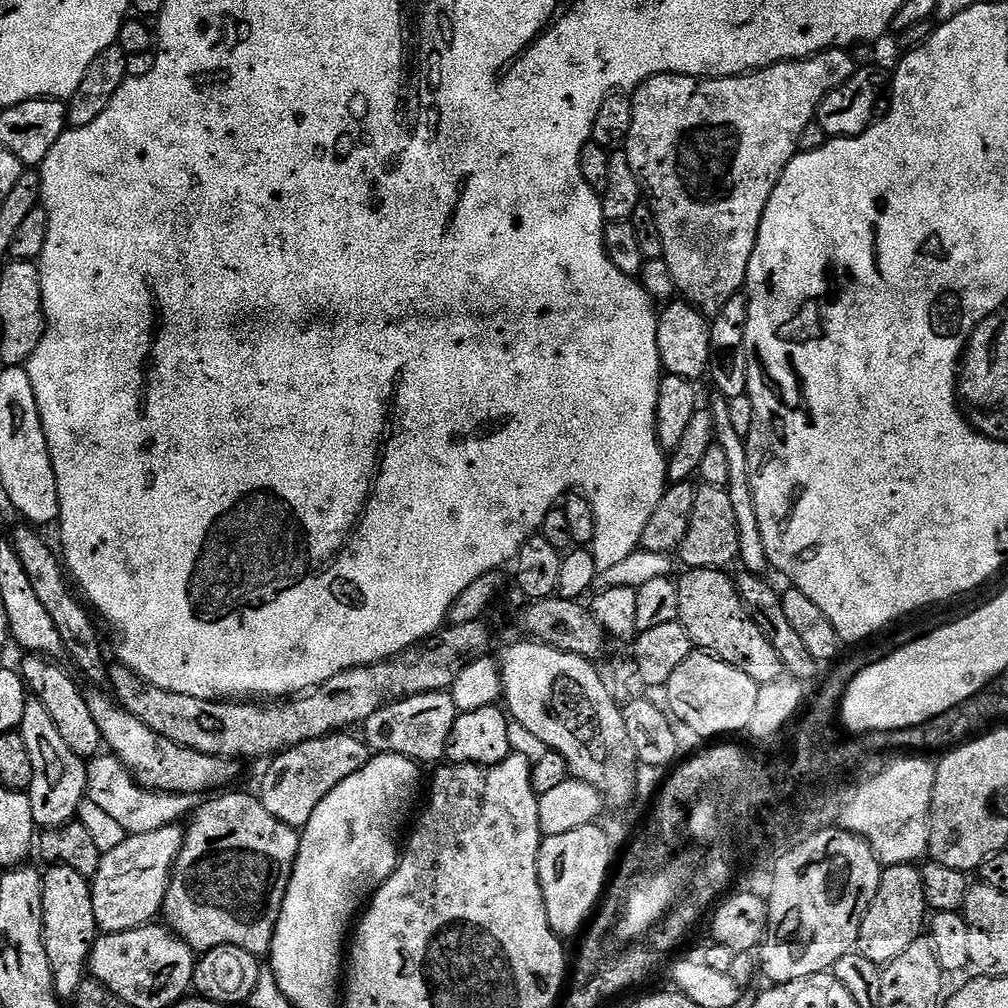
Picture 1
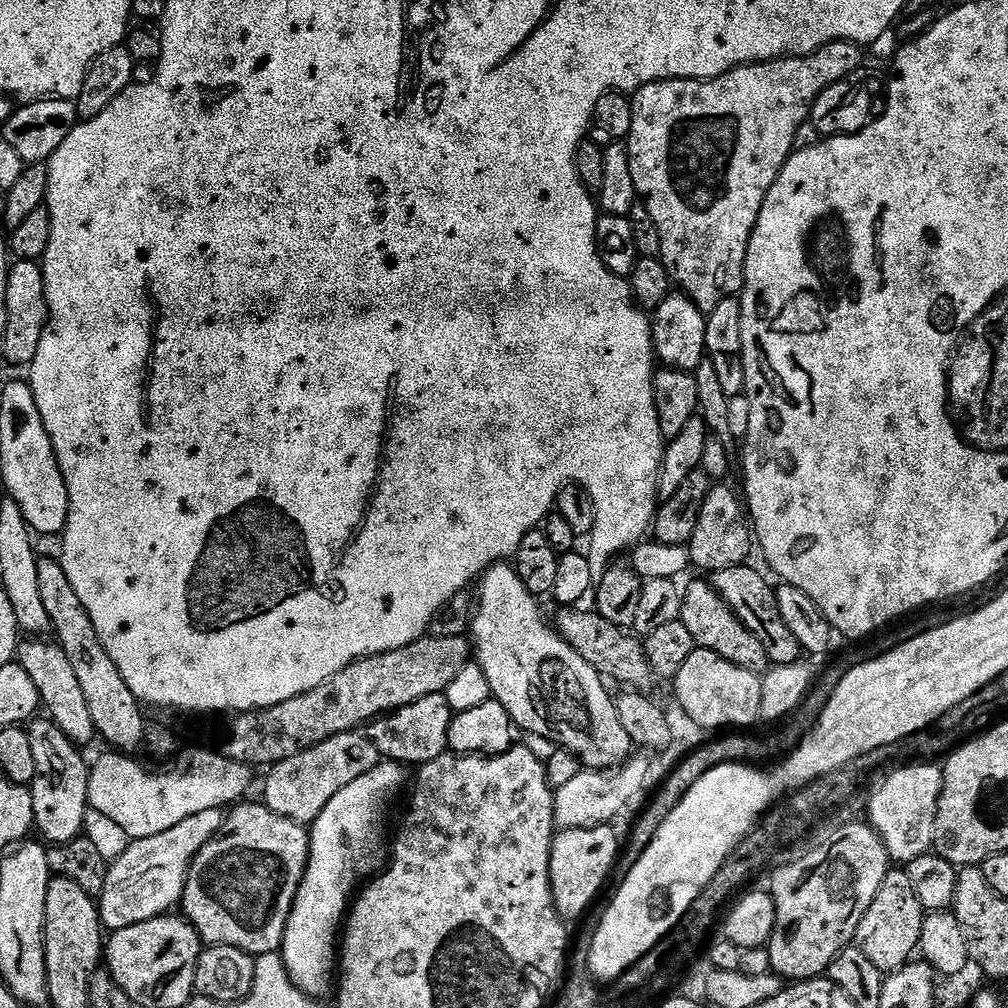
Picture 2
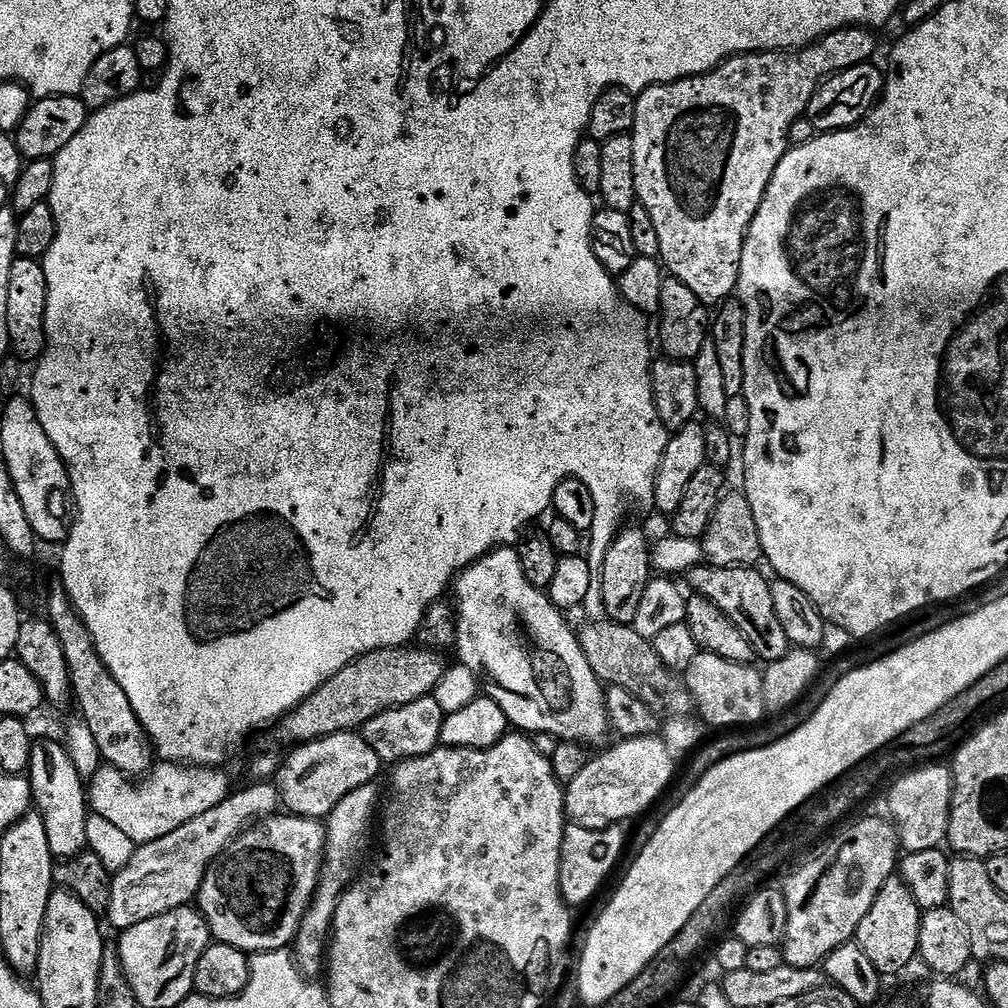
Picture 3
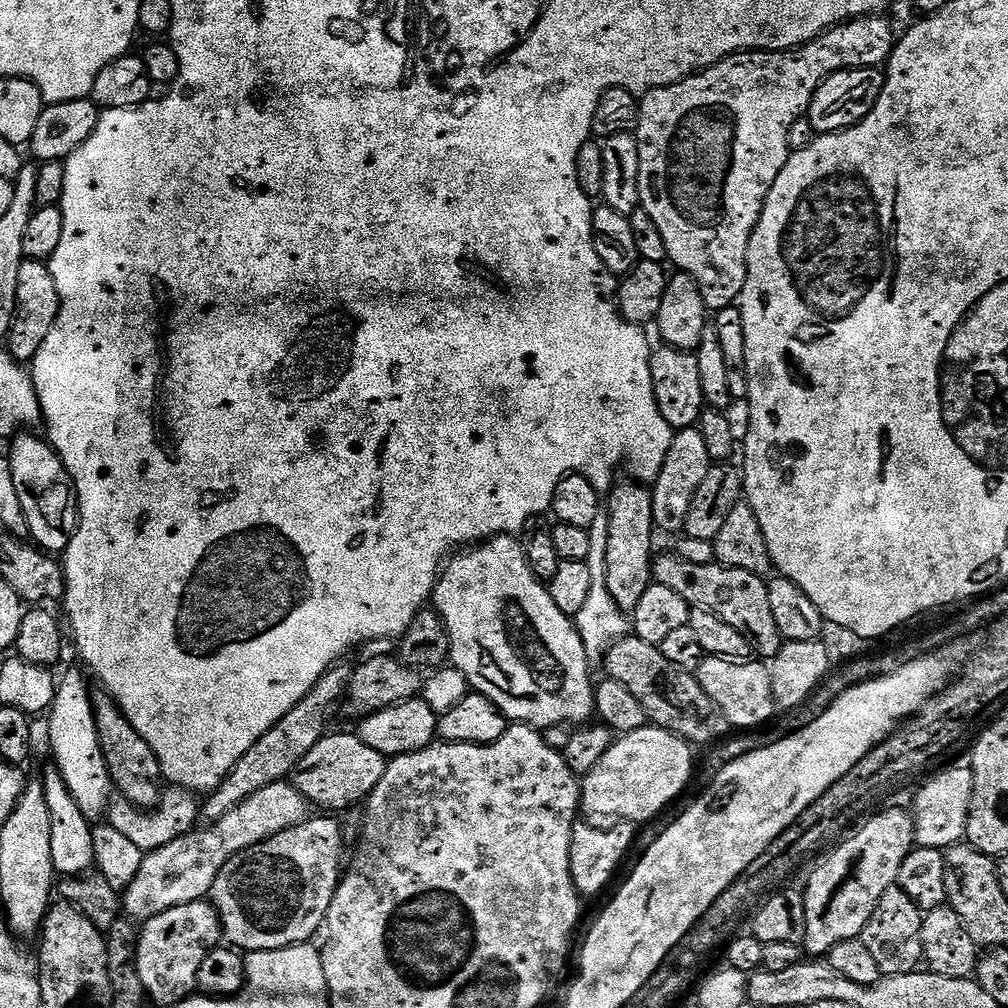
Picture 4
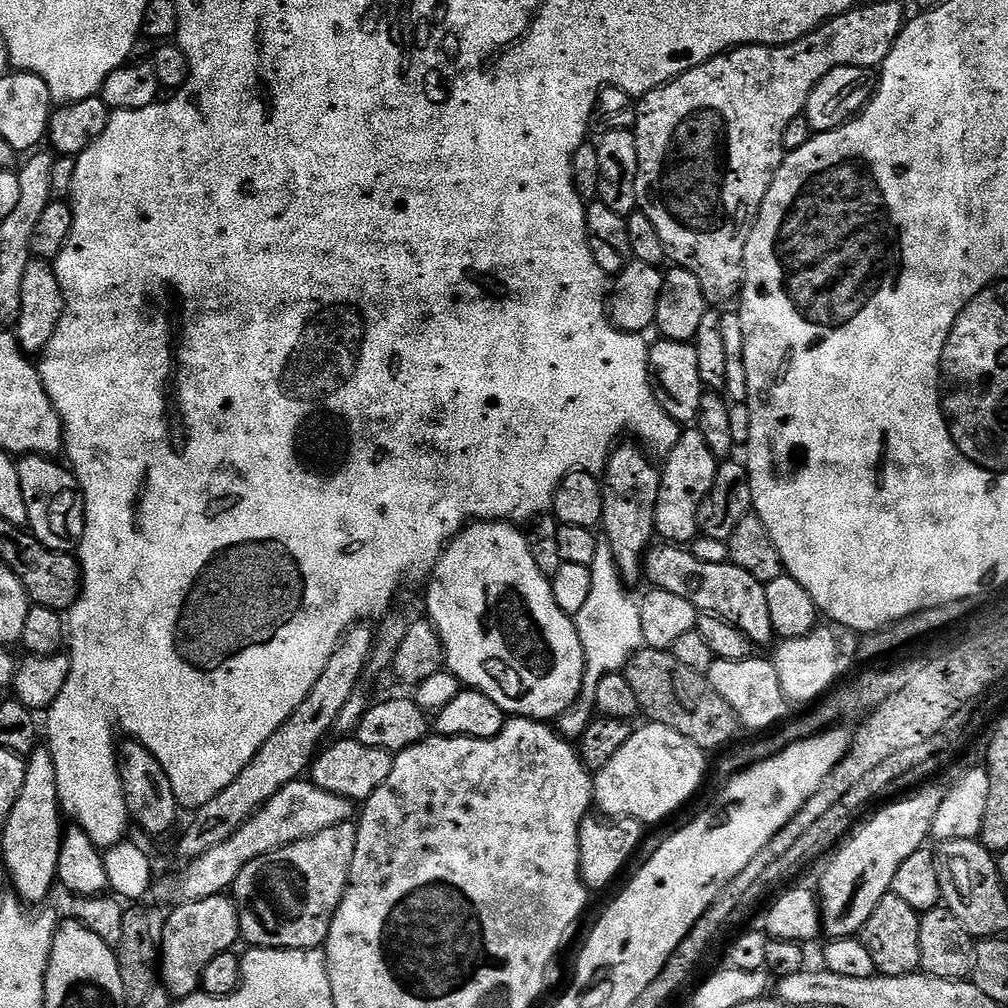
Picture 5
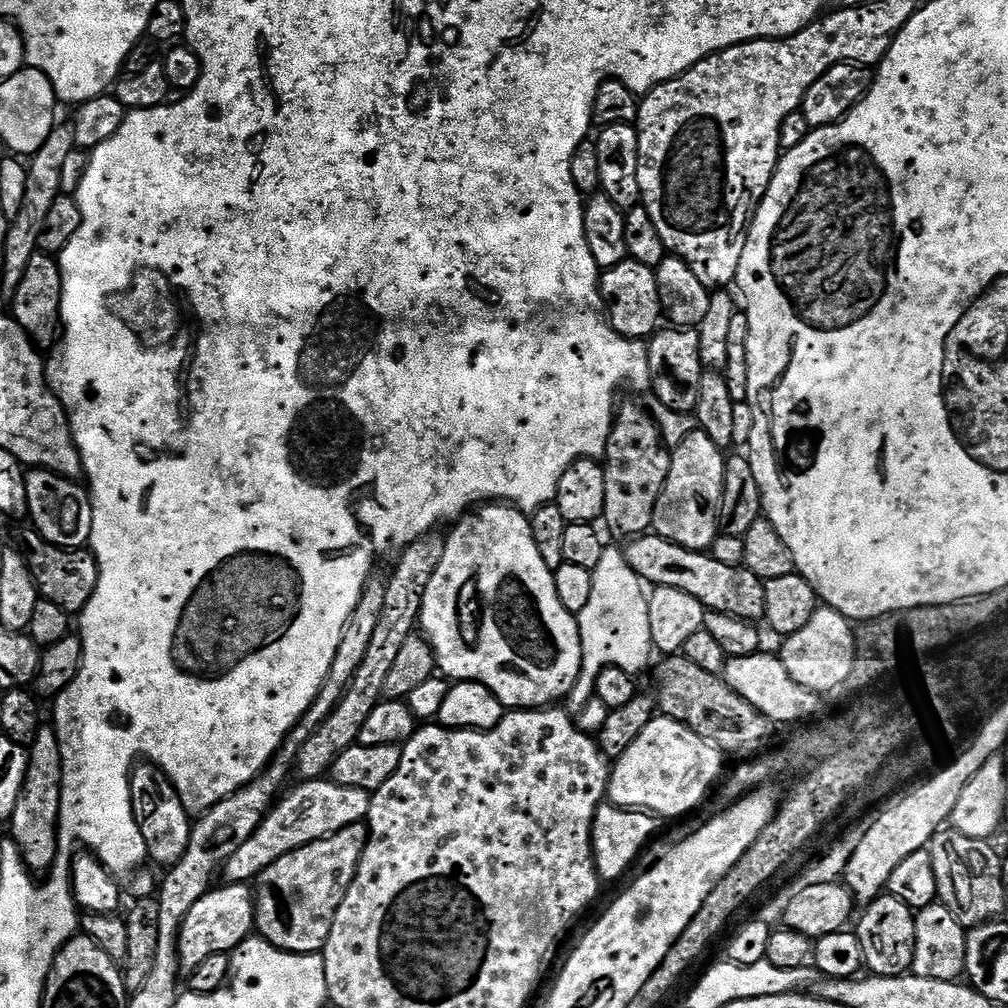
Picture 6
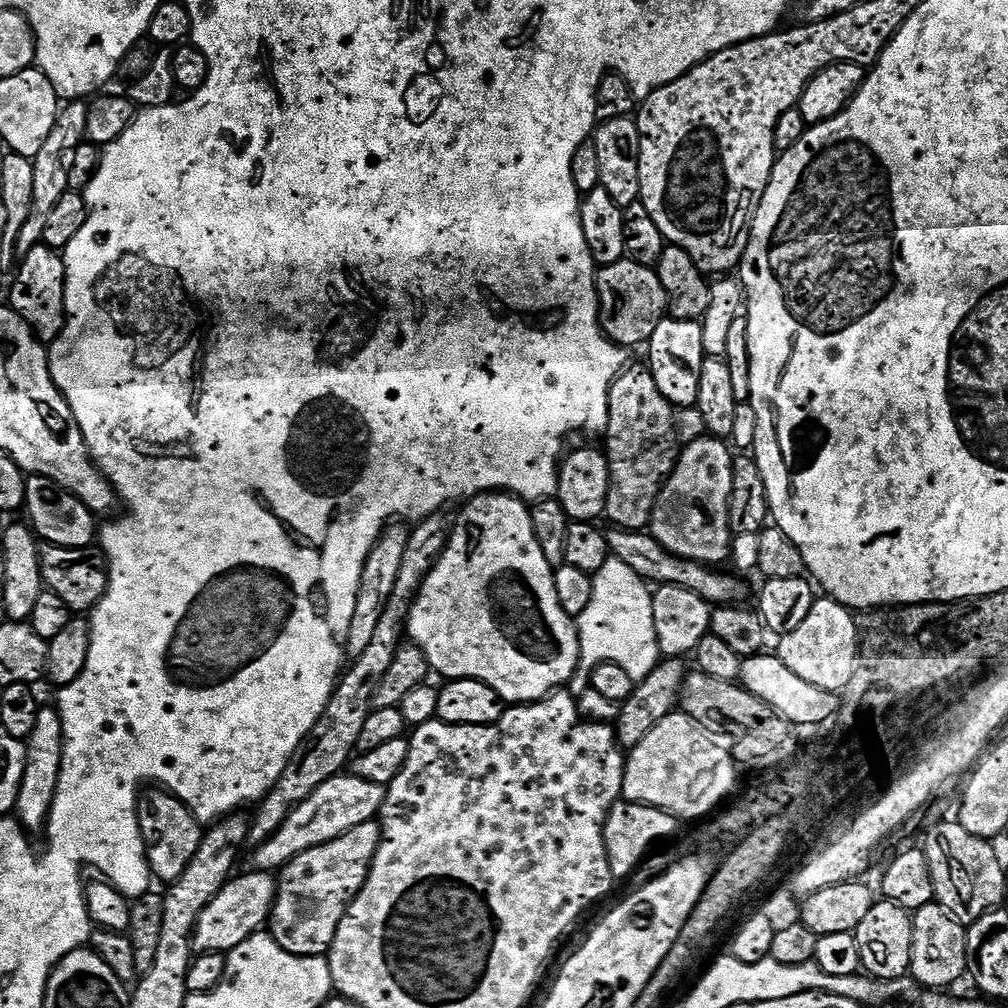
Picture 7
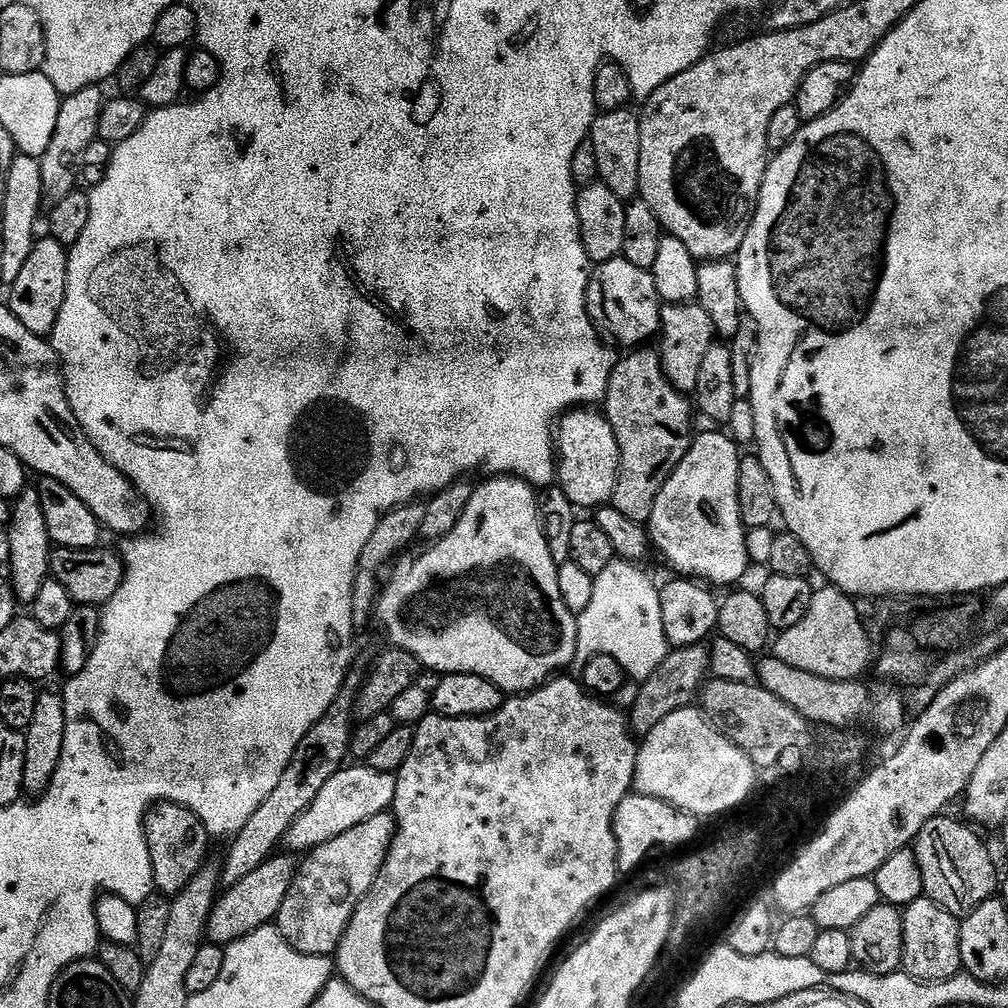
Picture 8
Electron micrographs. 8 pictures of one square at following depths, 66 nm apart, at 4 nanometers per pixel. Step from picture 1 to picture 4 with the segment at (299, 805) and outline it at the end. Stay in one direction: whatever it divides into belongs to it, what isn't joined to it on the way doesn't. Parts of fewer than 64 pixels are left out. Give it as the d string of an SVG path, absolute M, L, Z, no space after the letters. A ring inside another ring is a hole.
M334 732L324 735L318 746L314 746L314 750L310 750L310 754L306 754L302 762L298 762L290 782L309 802L320 807L317 809L340 814L336 812L344 812L355 804L360 806L367 801L374 786L382 782L382 774L386 770L388 760L378 754L378 750L366 746L366 742L362 742L359 735Z

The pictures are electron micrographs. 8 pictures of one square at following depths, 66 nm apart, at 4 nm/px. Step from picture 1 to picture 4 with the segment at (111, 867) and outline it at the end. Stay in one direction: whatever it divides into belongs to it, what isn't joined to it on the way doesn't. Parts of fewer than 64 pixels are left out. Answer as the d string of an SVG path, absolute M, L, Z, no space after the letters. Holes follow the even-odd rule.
M291 782L262 786L262 790L258 790L258 794L250 794L238 806L234 806L234 810L226 813L221 820L204 826L201 832L193 830L177 837L168 845L147 853L138 874L134 876L127 888L123 889L123 915L133 922L143 922L170 910L174 906L182 906L195 900L205 899L212 891L214 878L218 878L222 866L226 866L226 862L230 862L230 858L234 858L250 846L261 844L262 841L268 840L274 834L280 834L282 830L290 830L294 826L305 824L310 819L308 808L310 809L310 802Z

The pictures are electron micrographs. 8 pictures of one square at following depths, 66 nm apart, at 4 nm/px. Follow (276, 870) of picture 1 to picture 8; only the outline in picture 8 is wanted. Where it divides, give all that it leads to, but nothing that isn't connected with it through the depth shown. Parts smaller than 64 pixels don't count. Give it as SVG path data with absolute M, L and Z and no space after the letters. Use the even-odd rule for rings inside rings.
M386 811L374 818L366 818L362 826L354 826L354 830L338 834L338 838L330 838L330 842L318 846L299 861L296 877L292 879L292 885L286 894L286 902L282 902L274 921L274 926L291 948L298 950L303 956L331 957L335 953L340 939L344 937L354 918L356 907L364 901L366 894L370 894L395 837L396 818L391 811Z

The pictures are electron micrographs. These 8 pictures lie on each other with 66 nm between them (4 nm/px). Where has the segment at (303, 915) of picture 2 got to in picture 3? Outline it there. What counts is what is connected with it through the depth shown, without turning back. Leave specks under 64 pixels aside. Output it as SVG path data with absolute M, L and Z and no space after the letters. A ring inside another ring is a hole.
M375 783L362 786L354 790L354 794L346 794L338 806L326 818L326 831L324 834L324 867L320 870L320 884L316 887L316 897L308 908L308 913L302 920L302 926L298 930L294 941L294 955L300 966L301 972L309 978L321 975L322 965L326 960L326 949L330 944L332 931L332 919L336 913L336 907L345 888L352 883L357 875L356 863L368 844L368 827L372 819L378 816L378 801L382 792L376 789Z

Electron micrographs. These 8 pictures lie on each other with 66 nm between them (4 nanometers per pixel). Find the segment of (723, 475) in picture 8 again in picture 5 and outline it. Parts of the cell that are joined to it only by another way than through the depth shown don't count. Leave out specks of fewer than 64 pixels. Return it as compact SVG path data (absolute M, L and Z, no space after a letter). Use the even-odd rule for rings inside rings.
M688 426L683 429L676 444L667 449L668 461L662 464L660 493L656 507L656 531L665 541L687 545L696 539L702 528L704 500L716 481L718 457L706 446L700 429Z

